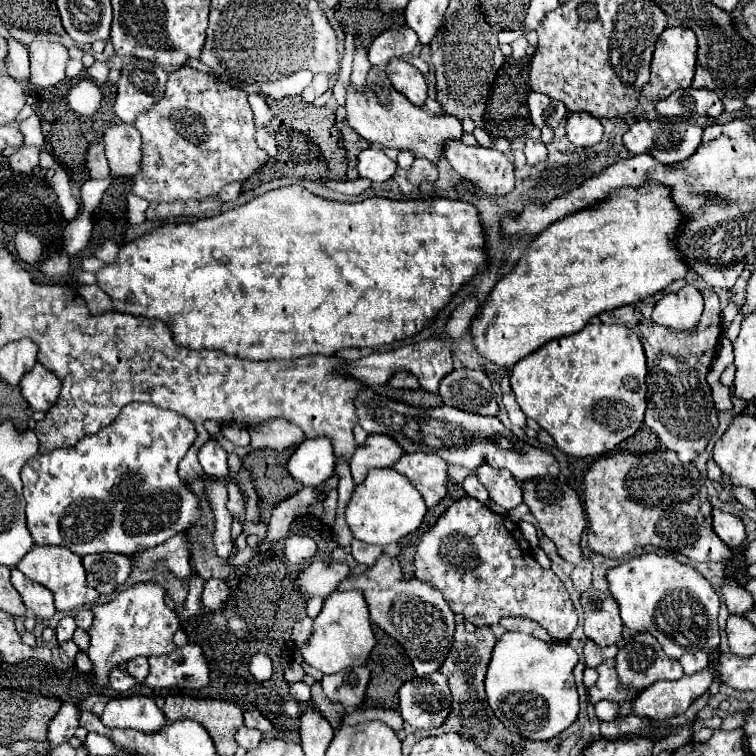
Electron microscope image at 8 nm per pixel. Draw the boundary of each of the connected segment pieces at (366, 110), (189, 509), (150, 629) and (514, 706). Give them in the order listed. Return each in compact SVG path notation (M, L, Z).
M372 67L368 71L368 81L364 91L356 91L352 83L346 85L347 121L352 129L356 129L366 141L380 143L384 147L394 149L410 149L416 157L426 157L434 163L442 157L442 143L446 139L460 139L462 137L462 123L456 117L436 117L422 107L412 105L404 95L400 95L392 83L388 83L386 71Z
M128 403L120 411L120 415L114 419L114 423L110 423L108 427L100 429L94 435L86 435L74 447L70 447L70 449L56 449L56 451L46 453L46 455L42 455L42 453L34 455L22 467L24 497L26 497L26 517L28 517L28 529L30 529L32 537L34 537L34 543L36 545L64 545L64 547L68 547L70 551L74 551L80 557L90 555L90 553L102 553L102 551L112 551L112 553L122 553L122 555L134 555L134 553L152 549L152 547L168 541L176 533L188 531L190 527L194 527L200 521L202 509L200 509L198 495L178 477L176 467L178 467L180 459L186 455L186 451L192 445L194 437L196 437L196 431L194 431L192 423L188 423L188 419L184 415L178 415L178 413L168 411L168 409L158 409L152 403Z
M136 583L124 591L120 591L112 601L98 603L92 607L94 623L88 629L90 633L90 649L88 655L94 663L94 683L106 685L108 673L112 667L122 665L138 655L166 655L176 645L172 635L180 629L180 621L176 611L168 609L164 603L164 587L158 583Z
M504 633L492 653L492 661L486 673L486 695L492 711L504 723L508 731L520 733L530 741L548 741L560 735L578 719L578 691L572 669L578 663L576 651L568 643L546 643L524 633Z

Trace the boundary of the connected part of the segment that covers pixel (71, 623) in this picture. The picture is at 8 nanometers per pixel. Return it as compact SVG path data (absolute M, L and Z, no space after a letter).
M67 616L63 618L60 623L58 623L58 627L56 627L56 639L58 639L58 643L72 639L74 629L76 629L74 617Z

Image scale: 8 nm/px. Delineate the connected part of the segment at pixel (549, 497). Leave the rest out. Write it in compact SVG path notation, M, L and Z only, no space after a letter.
M538 477L524 483L524 503L530 507L530 513L538 519L542 533L554 541L558 555L568 563L580 563L584 559L582 547L580 547L580 535L586 527L586 513L582 509L578 493L566 485L560 483L554 477Z

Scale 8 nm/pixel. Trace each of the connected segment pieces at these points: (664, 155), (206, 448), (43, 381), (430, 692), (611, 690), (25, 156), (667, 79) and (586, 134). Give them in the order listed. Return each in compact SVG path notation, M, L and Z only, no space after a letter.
M642 119L642 121L634 121L630 125L630 129L624 133L624 147L632 155L648 153L664 165L672 165L672 163L680 163L682 159L688 159L690 155L696 153L700 141L702 141L702 127L700 125L694 125L690 121L676 121L676 119L652 119L652 121Z
M216 439L206 441L198 451L198 461L204 473L216 479L230 479L226 459L228 459L228 453L220 447L220 443L216 443Z
M36 363L20 381L20 389L34 411L48 411L60 395L60 379Z
M442 673L414 677L400 687L400 713L416 729L434 729L450 713L452 693Z
M606 659L596 671L600 673L598 683L588 689L588 695L590 695L590 703L592 705L596 705L602 699L616 701L616 703L624 703L624 701L630 703L630 699L636 699L636 695L640 693L636 689L626 689L626 687L620 685L618 675L616 675L614 659Z
M22 145L14 155L10 155L10 167L16 173L30 173L38 165L38 149Z
M668 27L656 43L654 55L652 55L652 75L650 81L644 85L642 95L646 99L652 101L660 101L664 97L668 97L670 93L674 93L676 89L686 89L690 87L692 75L694 75L694 65L696 65L696 41L694 41L694 33L686 31L682 27Z
M572 113L566 121L566 137L576 147L592 147L602 139L602 123L588 113Z

